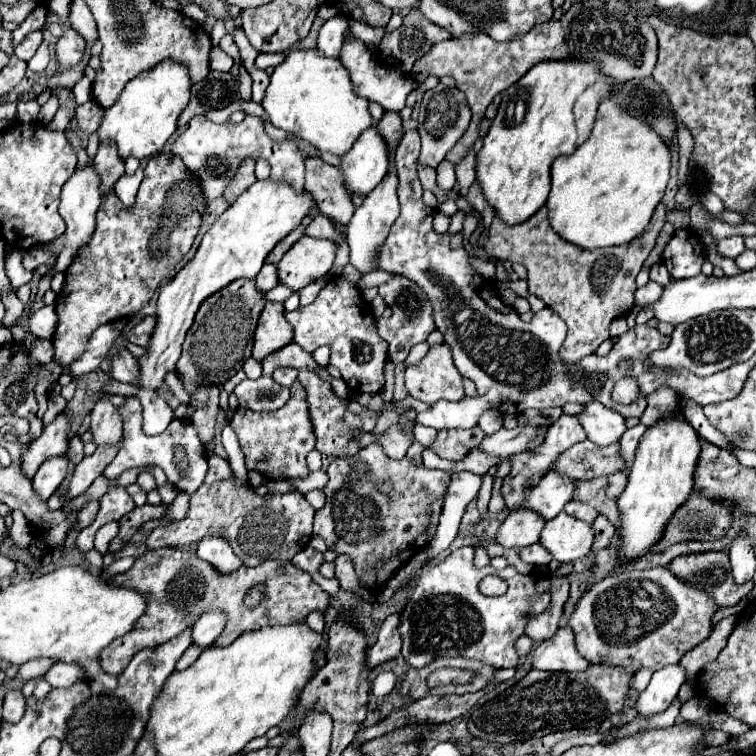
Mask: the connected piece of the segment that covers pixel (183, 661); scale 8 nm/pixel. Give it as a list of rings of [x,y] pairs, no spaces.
[[[191,645],[188,649],[184,652],[182,657],[179,659],[175,666],[175,670],[183,671],[187,669],[196,659],[199,657],[200,653],[204,650],[203,647],[198,647],[196,645]]]

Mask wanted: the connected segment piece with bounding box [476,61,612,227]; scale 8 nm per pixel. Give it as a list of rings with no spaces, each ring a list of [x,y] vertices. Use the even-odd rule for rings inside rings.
[[[548,61],[548,63],[542,63],[542,65],[532,67],[518,83],[514,83],[512,87],[508,87],[508,89],[502,93],[502,101],[500,101],[498,113],[496,113],[496,117],[494,117],[494,121],[492,121],[492,125],[490,125],[486,137],[484,137],[482,149],[476,153],[476,181],[478,181],[478,185],[480,185],[480,191],[482,191],[484,199],[486,199],[486,203],[494,209],[494,213],[496,213],[506,225],[512,227],[512,225],[524,223],[526,219],[530,219],[530,217],[546,203],[548,193],[550,193],[550,165],[552,165],[552,161],[554,161],[556,157],[560,157],[560,155],[572,155],[572,153],[576,151],[576,147],[580,147],[580,145],[588,139],[588,135],[590,135],[590,131],[592,131],[592,125],[594,125],[596,109],[598,109],[600,101],[602,101],[604,97],[608,97],[608,87],[612,87],[612,85],[608,85],[608,83],[606,83],[606,77],[600,75],[596,63],[572,63],[572,61],[560,63],[560,61]]]

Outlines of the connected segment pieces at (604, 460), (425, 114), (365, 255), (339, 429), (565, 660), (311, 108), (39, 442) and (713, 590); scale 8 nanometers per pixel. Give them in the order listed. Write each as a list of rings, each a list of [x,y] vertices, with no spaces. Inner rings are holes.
[[[588,439],[572,445],[550,467],[550,471],[568,475],[570,479],[594,479],[624,469],[628,469],[628,465],[620,457],[620,443],[598,447]]]
[[[438,83],[434,89],[424,93],[424,99],[420,103],[420,119],[418,119],[418,131],[422,135],[422,153],[420,153],[420,165],[426,167],[438,167],[446,153],[454,147],[454,143],[464,135],[470,123],[470,107],[466,103],[466,95],[456,87],[446,87]]]
[[[388,167],[386,177],[380,181],[378,187],[374,187],[374,191],[370,191],[364,197],[364,203],[354,211],[354,217],[348,223],[348,233],[346,233],[346,241],[350,245],[350,263],[364,271],[370,273],[376,269],[376,259],[378,259],[378,247],[384,243],[384,239],[388,237],[388,231],[392,227],[392,223],[396,221],[396,217],[400,215],[400,207],[398,207],[398,197],[396,197],[396,187],[398,187],[398,171],[396,167]]]
[[[300,371],[298,381],[304,383],[304,389],[308,391],[308,407],[310,407],[310,419],[314,423],[314,433],[316,433],[316,449],[332,457],[354,457],[360,451],[360,445],[354,441],[354,433],[362,431],[360,417],[348,409],[346,399],[340,399],[332,391],[332,385],[320,379],[316,373]]]
[[[560,627],[554,637],[542,641],[532,651],[532,669],[540,671],[586,671],[588,661],[574,649],[572,631]]]
[[[294,49],[274,67],[262,107],[275,127],[296,133],[320,151],[330,151],[338,157],[352,147],[362,131],[372,127],[368,101],[352,91],[352,81],[344,65],[338,59],[324,57],[318,49]]]
[[[58,415],[52,423],[44,425],[42,435],[22,449],[22,475],[32,479],[46,459],[66,453],[68,429],[70,421],[66,415]]]
[[[724,551],[682,555],[676,557],[668,569],[674,571],[674,575],[680,579],[700,583],[700,587],[704,587],[720,607],[736,605],[752,591],[752,581],[744,585],[734,583],[730,573],[730,559]]]

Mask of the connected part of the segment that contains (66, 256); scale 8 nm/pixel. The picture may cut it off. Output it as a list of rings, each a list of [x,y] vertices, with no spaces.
[[[86,167],[84,171],[76,171],[68,183],[62,187],[62,203],[60,203],[60,215],[66,221],[66,233],[64,233],[64,247],[58,253],[58,263],[54,267],[54,271],[66,271],[70,267],[70,263],[78,257],[80,249],[90,241],[94,227],[96,227],[96,211],[100,207],[100,191],[98,191],[98,175],[96,171],[90,167]]]

